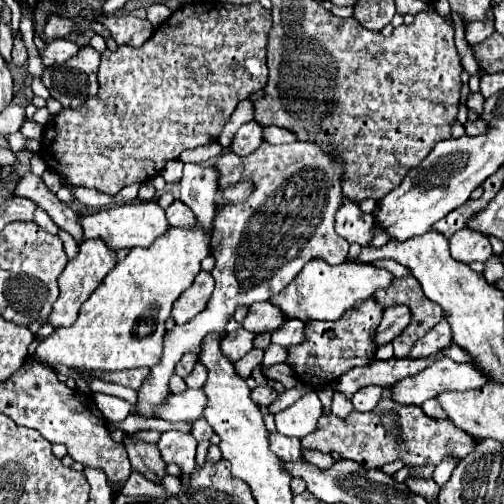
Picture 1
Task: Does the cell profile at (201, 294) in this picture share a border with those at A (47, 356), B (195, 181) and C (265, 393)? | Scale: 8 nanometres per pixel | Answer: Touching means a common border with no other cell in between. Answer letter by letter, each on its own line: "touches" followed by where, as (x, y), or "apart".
A: touches (184, 292)
B: apart
C: apart

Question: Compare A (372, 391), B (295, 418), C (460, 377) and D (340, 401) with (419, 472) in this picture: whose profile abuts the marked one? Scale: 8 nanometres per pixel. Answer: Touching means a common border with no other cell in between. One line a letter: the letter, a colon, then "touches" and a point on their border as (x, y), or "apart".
A: touches (375, 405)
B: touches (315, 429)
C: touches (402, 402)
D: touches (342, 418)

